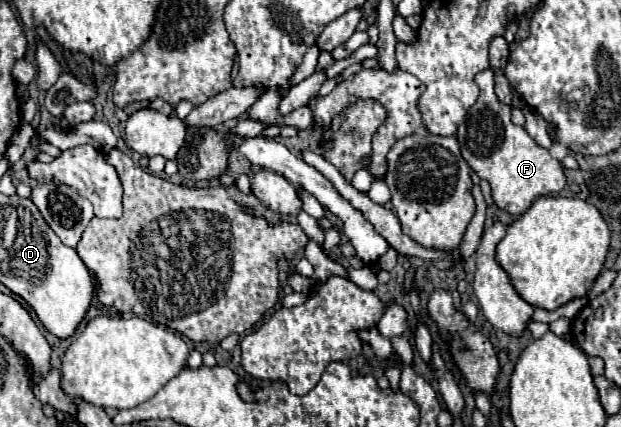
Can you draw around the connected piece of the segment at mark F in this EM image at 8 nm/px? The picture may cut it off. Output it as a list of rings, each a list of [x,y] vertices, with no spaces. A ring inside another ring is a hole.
[[[493,72],[491,82],[477,82],[477,86],[481,90],[479,100],[469,108],[465,122],[459,126],[457,142],[471,170],[491,184],[493,202],[501,210],[519,216],[535,198],[561,192],[565,186],[565,174],[559,160],[551,158],[551,154],[541,148],[525,128],[511,122],[511,108],[499,104],[499,98],[493,92]]]

